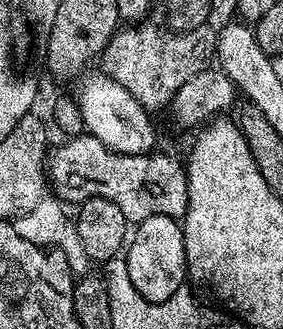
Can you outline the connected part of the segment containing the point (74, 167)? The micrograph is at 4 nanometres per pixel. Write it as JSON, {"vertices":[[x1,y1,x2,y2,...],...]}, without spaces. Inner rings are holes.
{"vertices":[[82,133,66,138,47,156,47,183,52,194,66,204,80,205,88,199,103,197,123,212,131,225,147,217,171,217,180,220,187,209,187,177,182,160,169,155,124,155,115,153,95,136]]}

